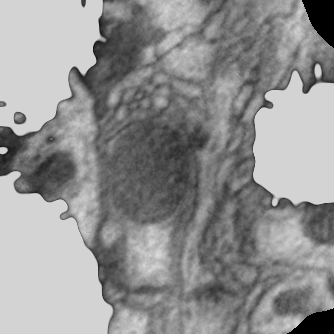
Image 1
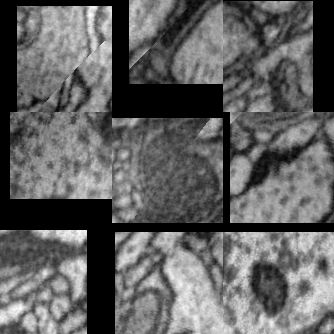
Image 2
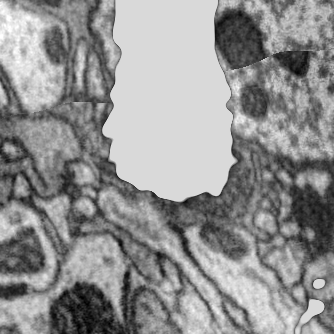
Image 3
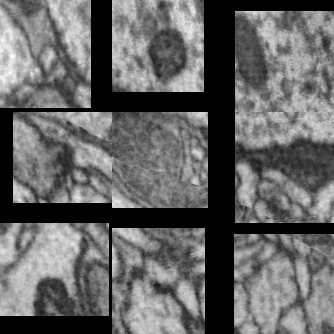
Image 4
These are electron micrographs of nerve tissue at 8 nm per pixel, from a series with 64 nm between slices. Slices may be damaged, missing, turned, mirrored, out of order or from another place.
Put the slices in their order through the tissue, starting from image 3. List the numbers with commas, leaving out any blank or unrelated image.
3, 1, 4, 2

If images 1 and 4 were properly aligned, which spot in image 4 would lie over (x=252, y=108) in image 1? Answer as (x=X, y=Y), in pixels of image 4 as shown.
(x=174, y=307)

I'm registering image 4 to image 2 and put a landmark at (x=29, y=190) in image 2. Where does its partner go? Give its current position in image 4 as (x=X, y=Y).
(x=332, y=127)

